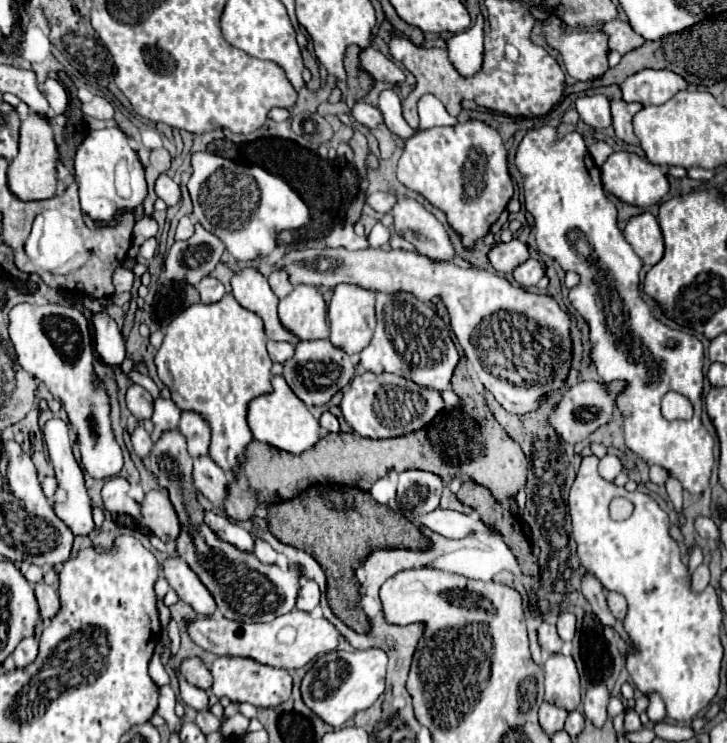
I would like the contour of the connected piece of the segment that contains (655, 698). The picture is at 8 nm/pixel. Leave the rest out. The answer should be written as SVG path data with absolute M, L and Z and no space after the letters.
M652 691L652 693L648 693L648 699L650 699L650 703L648 703L646 713L648 713L650 721L652 721L652 723L656 723L656 721L664 721L664 719L666 719L666 705L664 705L662 697L660 697L658 693Z

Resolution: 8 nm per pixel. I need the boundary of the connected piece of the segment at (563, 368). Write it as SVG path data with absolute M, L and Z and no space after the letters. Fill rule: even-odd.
M288 249L274 265L288 273L292 285L308 283L334 289L340 283L352 283L384 293L408 291L418 299L424 299L424 295L440 295L450 313L450 329L462 345L474 375L512 415L538 409L548 393L566 385L574 351L570 315L550 295L530 293L520 285L514 287L506 277L478 267L460 269L454 263L436 263L414 251ZM506 323L512 323L508 339Z

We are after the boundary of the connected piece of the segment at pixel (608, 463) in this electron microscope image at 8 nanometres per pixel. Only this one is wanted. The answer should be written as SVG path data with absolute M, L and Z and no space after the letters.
M606 455L600 459L598 471L606 481L614 481L614 477L622 471L622 461L616 455Z

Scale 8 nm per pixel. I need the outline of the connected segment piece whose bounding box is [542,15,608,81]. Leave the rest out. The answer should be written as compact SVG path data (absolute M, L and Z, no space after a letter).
M558 17L542 19L546 39L564 55L566 71L578 81L590 81L608 69L608 37L604 33L572 31L562 33L564 25Z

